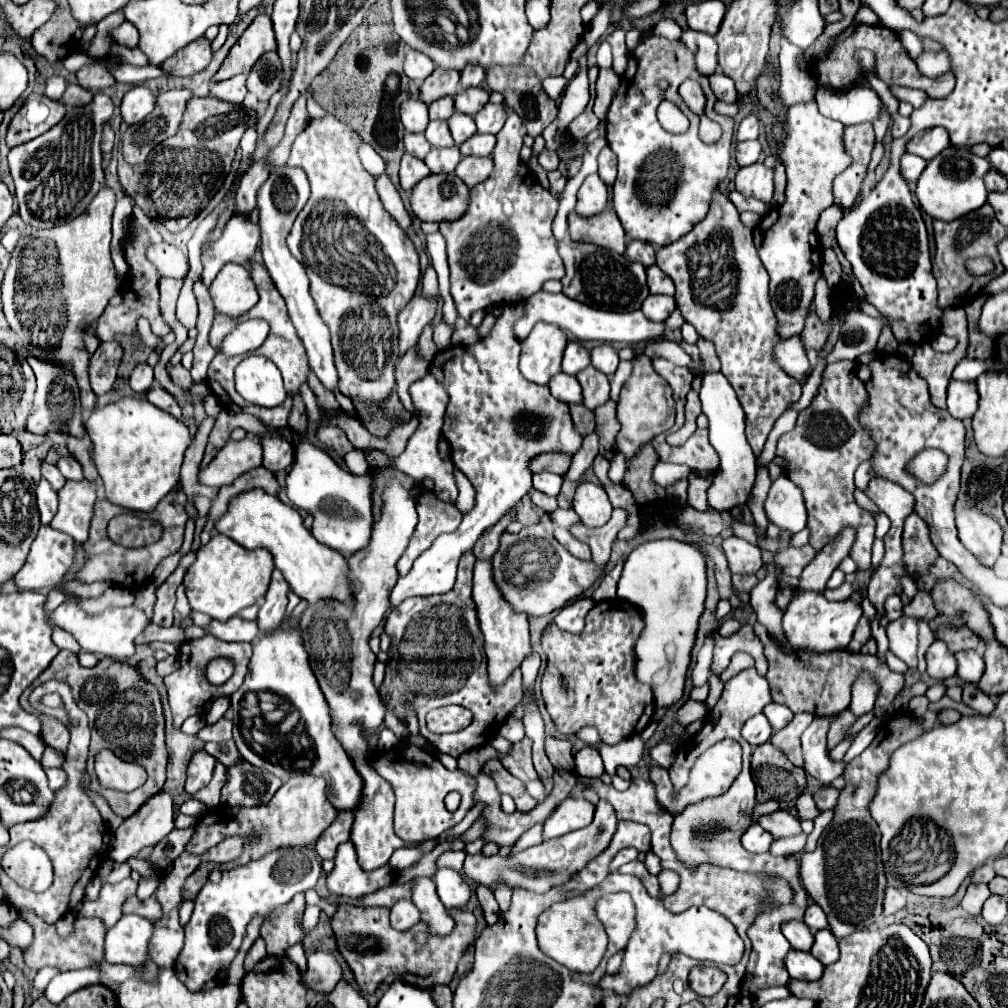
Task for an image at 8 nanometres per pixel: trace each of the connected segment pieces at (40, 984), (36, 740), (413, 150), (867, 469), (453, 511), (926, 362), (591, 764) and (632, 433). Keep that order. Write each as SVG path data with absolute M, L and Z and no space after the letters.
M44 967L44 969L40 969L40 971L36 973L36 977L34 977L32 985L34 985L36 989L46 989L52 977L56 977L56 975L60 975L60 971L58 971L58 969L52 969L52 967Z
M8 727L8 729L4 729L2 737L4 739L10 739L10 741L14 741L18 745L22 745L36 761L42 759L42 753L44 753L44 747L46 745L44 745L44 741L38 735L32 735L28 731L20 729L20 727Z
M406 133L404 145L406 145L406 151L418 159L424 159L428 155L428 151L432 149L432 145L426 141L424 133Z
M864 461L864 463L856 469L854 481L856 481L856 487L858 487L858 489L866 489L868 481L874 477L872 469L874 469L874 463L872 463L872 461Z
M424 493L416 499L418 509L418 525L412 535L412 541L404 553L404 557L398 561L398 575L404 577L410 569L416 557L420 557L438 535L442 533L454 533L462 521L462 513L454 503L446 503L436 497L436 493Z
M962 333L958 347L952 353L938 353L928 343L916 347L916 355L912 359L914 371L928 383L932 403L940 409L946 409L946 389L950 383L950 375L954 367L966 357L968 339Z
M584 747L576 753L576 773L582 777L600 777L604 773L602 757L596 747Z
M638 355L632 367L630 379L624 383L620 391L620 401L616 409L616 417L622 425L618 437L616 437L616 449L622 451L628 459L644 445L650 443L656 433L668 431L675 422L675 402L670 385L652 369L650 357Z

